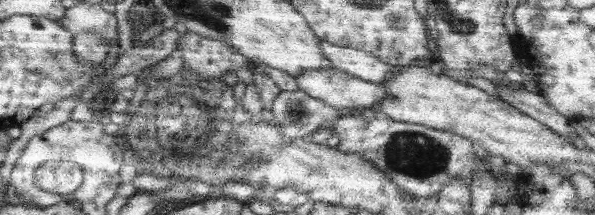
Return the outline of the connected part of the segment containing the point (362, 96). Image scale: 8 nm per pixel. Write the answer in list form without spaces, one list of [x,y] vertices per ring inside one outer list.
[[[337,68],[304,72],[296,79],[301,91],[339,110],[377,107],[387,98],[387,91],[381,84],[361,80]]]

